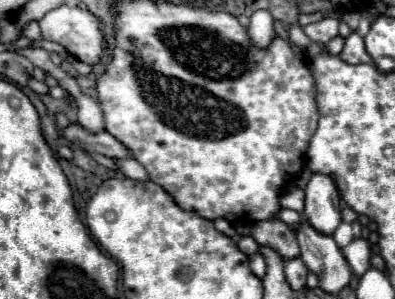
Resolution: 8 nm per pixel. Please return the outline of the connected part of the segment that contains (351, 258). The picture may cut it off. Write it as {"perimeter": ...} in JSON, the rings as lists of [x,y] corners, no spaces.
{"perimeter":[[[364,238],[354,240],[346,248],[342,248],[342,252],[344,252],[344,256],[346,256],[346,260],[348,260],[348,264],[350,264],[354,274],[362,276],[370,268],[370,262],[368,262],[368,258],[370,258],[370,244]]]}

